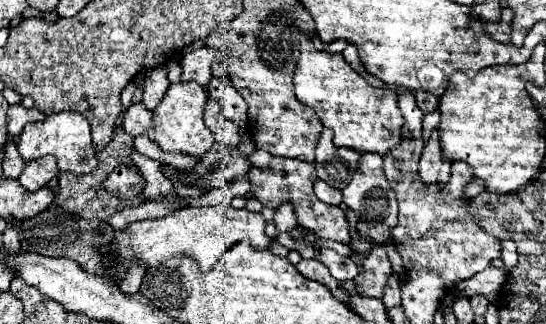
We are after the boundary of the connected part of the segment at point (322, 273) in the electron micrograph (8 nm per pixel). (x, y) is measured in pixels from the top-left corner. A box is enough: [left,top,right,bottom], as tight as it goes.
[297,258,339,292]

